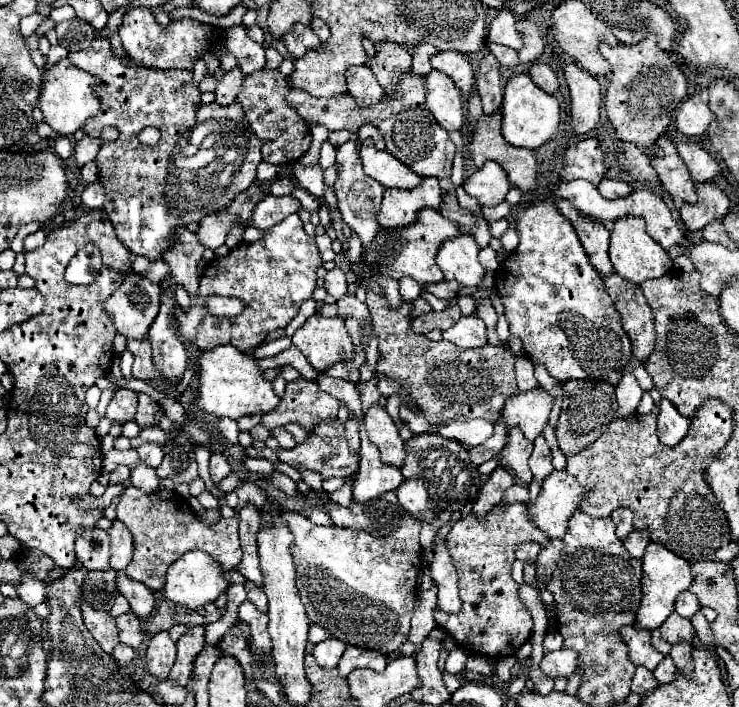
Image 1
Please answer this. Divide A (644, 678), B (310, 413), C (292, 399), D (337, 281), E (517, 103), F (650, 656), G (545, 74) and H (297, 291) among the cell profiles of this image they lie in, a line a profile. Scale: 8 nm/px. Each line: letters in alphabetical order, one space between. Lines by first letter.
A
B C
D
E
F
G
H

